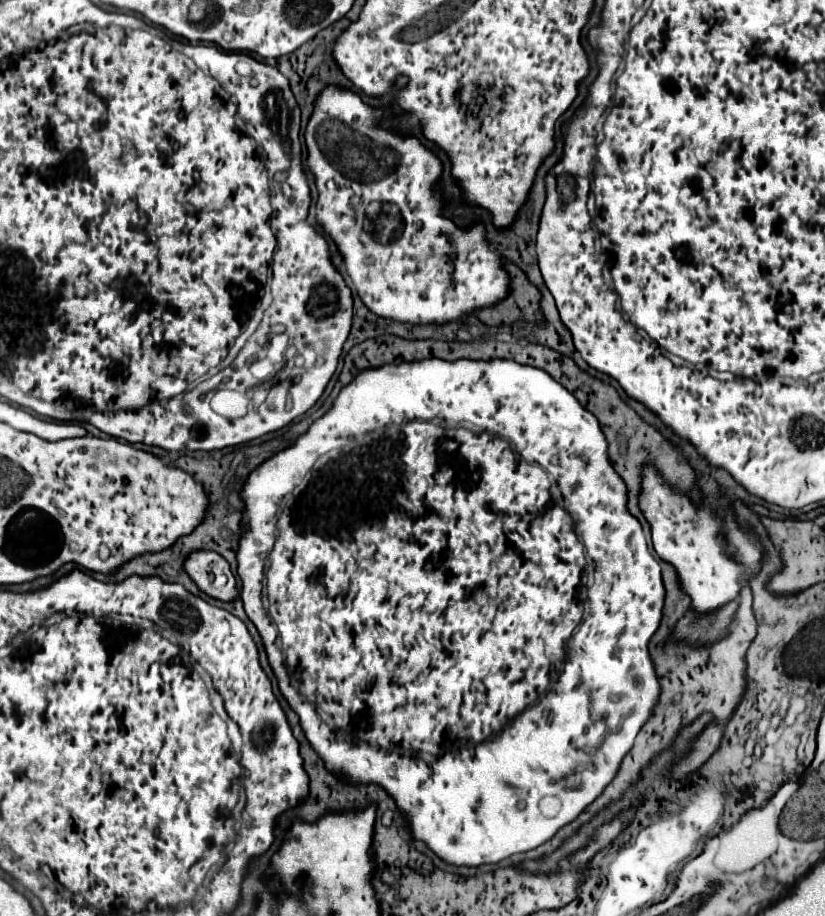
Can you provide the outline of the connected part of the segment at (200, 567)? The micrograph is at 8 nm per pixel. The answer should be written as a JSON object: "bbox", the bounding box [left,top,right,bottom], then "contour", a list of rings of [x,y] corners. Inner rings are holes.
{"bbox":[186,551,240,601],"contour":[[[194,551],[186,563],[186,573],[208,597],[218,601],[236,601],[240,597],[236,577],[224,557],[214,551]]]}

